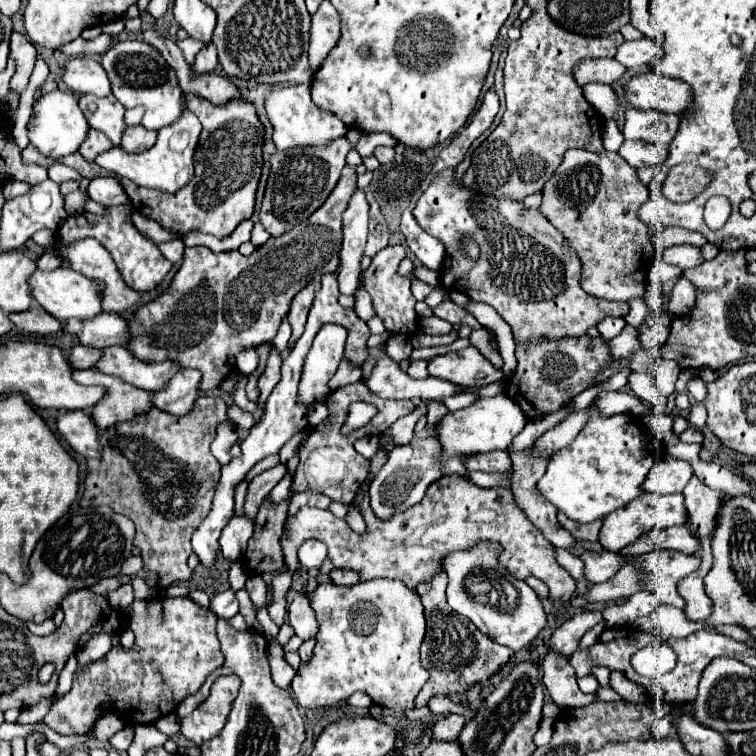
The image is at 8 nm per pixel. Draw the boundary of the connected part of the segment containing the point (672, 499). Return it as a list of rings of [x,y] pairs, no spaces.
[[[643,495],[631,503],[627,503],[625,507],[609,513],[603,519],[603,527],[599,533],[599,543],[607,549],[607,551],[619,551],[631,543],[635,543],[643,533],[649,533],[651,529],[667,529],[673,525],[687,525],[687,511],[683,505],[683,495],[667,495],[667,497],[659,497],[659,495]]]

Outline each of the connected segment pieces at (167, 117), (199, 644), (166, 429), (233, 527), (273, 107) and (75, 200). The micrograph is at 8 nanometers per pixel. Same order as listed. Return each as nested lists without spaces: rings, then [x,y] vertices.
[[[139,39],[119,41],[101,55],[101,65],[111,79],[113,95],[119,99],[121,105],[125,105],[125,109],[133,109],[137,105],[145,107],[145,115],[141,121],[145,129],[161,129],[179,121],[183,113],[183,89],[179,89],[179,79],[175,77],[175,71],[167,65],[167,61],[153,45]]]
[[[161,597],[157,601],[133,601],[125,609],[125,615],[131,629],[135,629],[135,647],[131,651],[125,651],[123,647],[113,647],[103,659],[91,663],[87,669],[75,671],[71,691],[59,697],[43,719],[53,731],[61,735],[85,733],[89,725],[93,725],[95,721],[95,709],[107,701],[115,705],[119,713],[125,713],[123,719],[153,723],[159,717],[165,717],[167,713],[171,713],[187,695],[195,693],[203,685],[203,681],[213,669],[221,667],[223,655],[219,651],[219,641],[215,631],[217,615],[209,609],[201,609],[189,597],[173,597],[173,599]]]
[[[201,395],[193,411],[189,411],[185,417],[175,417],[167,411],[151,409],[149,413],[135,417],[133,421],[123,421],[101,433],[101,465],[97,471],[87,473],[81,507],[109,505],[115,513],[129,517],[137,527],[135,545],[141,549],[145,567],[159,575],[161,587],[187,581],[191,577],[191,569],[187,567],[187,559],[193,553],[191,535],[209,515],[213,495],[221,477],[221,465],[211,455],[209,447],[215,439],[215,429],[227,419],[227,405],[221,397]]]
[[[233,517],[221,533],[221,553],[225,561],[239,561],[243,557],[243,549],[247,549],[247,541],[253,533],[253,521],[247,517]]]
[[[285,85],[281,89],[271,91],[265,97],[265,109],[273,123],[273,141],[279,151],[287,151],[293,147],[323,147],[331,141],[343,137],[347,133],[347,125],[337,119],[333,113],[321,111],[311,101],[311,85]]]
[[[76,190],[65,197],[65,209],[69,215],[84,213],[85,194]]]

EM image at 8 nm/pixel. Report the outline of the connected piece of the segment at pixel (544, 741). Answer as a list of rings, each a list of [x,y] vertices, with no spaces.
[[[552,719],[542,720],[539,729],[533,739],[536,746],[547,745],[550,742],[553,734],[553,724],[554,720]]]

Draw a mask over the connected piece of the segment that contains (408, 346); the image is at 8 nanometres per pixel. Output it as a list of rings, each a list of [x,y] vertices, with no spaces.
[[[391,335],[387,341],[387,355],[391,359],[395,359],[397,363],[409,361],[411,359],[411,351],[413,351],[413,343],[411,337],[403,337],[403,335]]]

